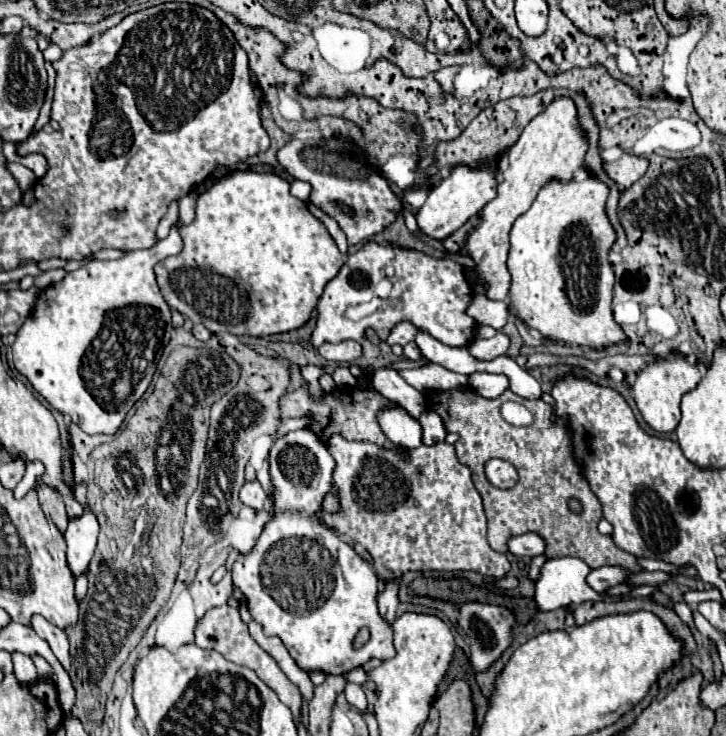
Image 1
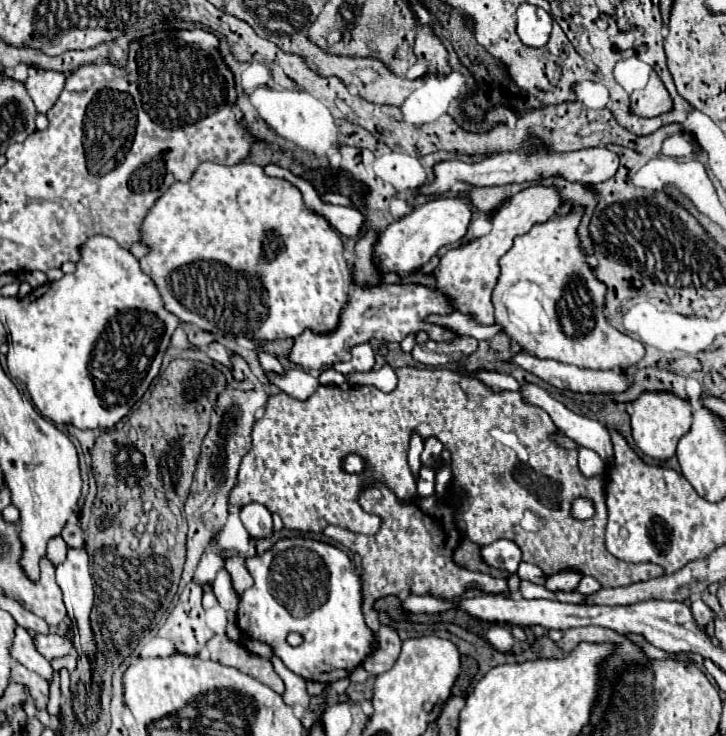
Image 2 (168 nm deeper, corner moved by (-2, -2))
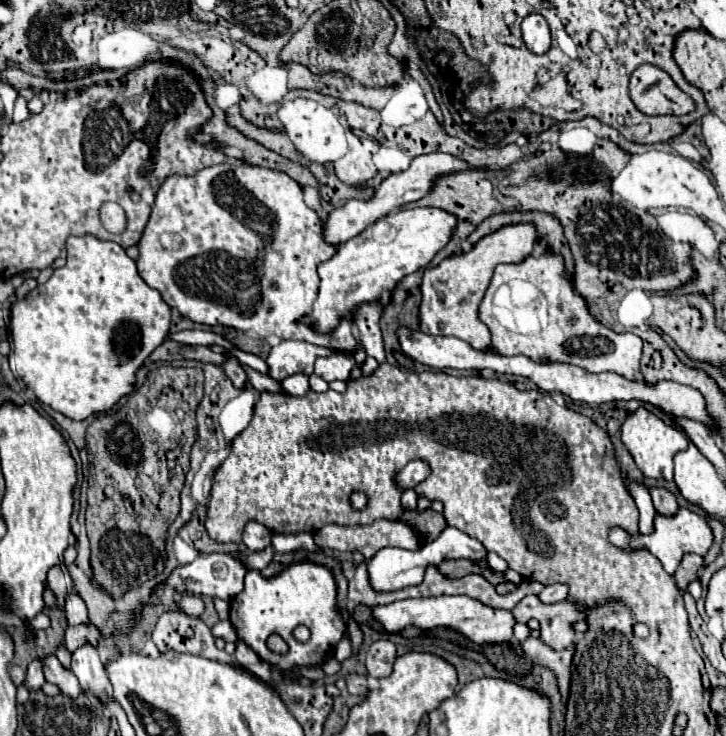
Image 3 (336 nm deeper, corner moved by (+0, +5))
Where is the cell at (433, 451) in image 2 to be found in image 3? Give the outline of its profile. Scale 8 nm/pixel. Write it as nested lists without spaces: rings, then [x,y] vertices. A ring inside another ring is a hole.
[[[413,460],[409,462],[401,472],[397,472],[397,486],[401,488],[401,492],[417,486],[419,482],[423,482],[429,474],[429,466],[421,460]]]

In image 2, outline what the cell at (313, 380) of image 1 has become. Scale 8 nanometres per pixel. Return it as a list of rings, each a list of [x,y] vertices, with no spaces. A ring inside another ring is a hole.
[[[259,351],[259,361],[261,361],[261,365],[263,365],[265,371],[275,373],[275,375],[285,375],[285,369],[283,369],[283,365],[279,363],[279,359],[275,355],[269,355],[265,351]]]

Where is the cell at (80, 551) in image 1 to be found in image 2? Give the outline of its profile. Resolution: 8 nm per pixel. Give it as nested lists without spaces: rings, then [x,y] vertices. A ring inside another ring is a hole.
[[[69,547],[67,559],[61,565],[57,565],[57,583],[63,589],[63,601],[67,607],[67,615],[77,625],[75,649],[77,653],[87,653],[89,659],[93,659],[95,643],[93,643],[93,631],[89,625],[89,611],[93,605],[93,577],[89,573],[89,555],[85,547]]]

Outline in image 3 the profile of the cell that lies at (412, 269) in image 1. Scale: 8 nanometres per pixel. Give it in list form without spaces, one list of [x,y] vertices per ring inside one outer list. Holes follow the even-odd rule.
[[[281,340],[281,344],[273,346],[267,356],[267,368],[269,378],[281,382],[287,376],[293,376],[297,372],[301,374],[313,374],[313,362],[319,356],[331,356],[333,350],[307,344],[303,340]]]

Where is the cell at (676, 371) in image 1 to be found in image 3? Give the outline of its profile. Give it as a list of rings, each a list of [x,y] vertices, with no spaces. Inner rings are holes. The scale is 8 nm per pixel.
[[[639,408],[625,420],[621,432],[623,432],[623,444],[631,452],[643,476],[653,480],[673,480],[673,458],[677,452],[689,446],[689,438],[681,428],[675,428],[673,424],[665,424],[655,414],[647,412],[645,408]]]

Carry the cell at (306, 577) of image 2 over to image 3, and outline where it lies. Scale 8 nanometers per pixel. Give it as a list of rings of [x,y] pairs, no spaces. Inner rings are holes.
[[[311,562],[293,564],[271,580],[265,580],[259,572],[251,570],[245,576],[245,590],[231,600],[229,618],[239,640],[251,646],[263,662],[279,666],[281,670],[289,670],[293,666],[319,666],[329,658],[329,646],[333,652],[345,632],[343,618],[335,608],[335,590],[337,586],[333,574],[325,566],[317,566]],[[297,626],[309,628],[311,638],[307,642],[297,642],[293,638],[293,630]],[[269,634],[281,634],[283,640],[289,644],[289,652],[283,656],[273,654],[265,644]]]

